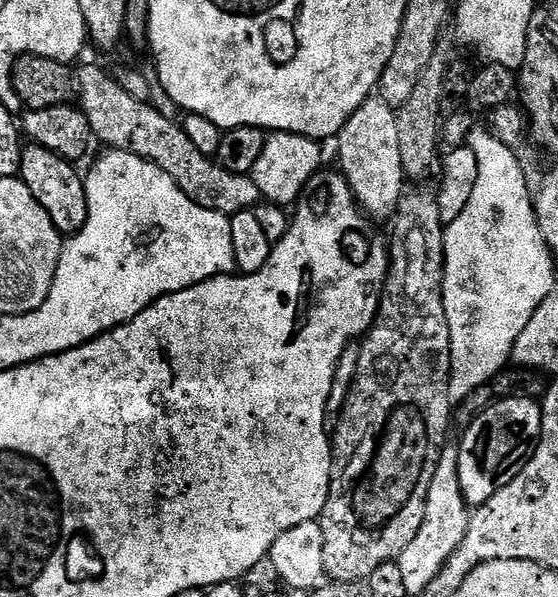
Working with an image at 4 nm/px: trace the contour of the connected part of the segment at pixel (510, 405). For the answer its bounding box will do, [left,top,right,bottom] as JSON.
[458,399,542,508]

